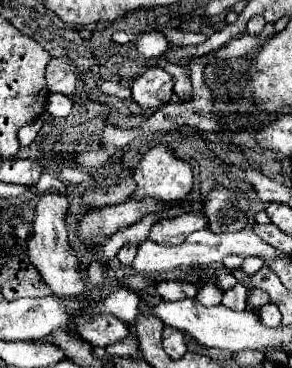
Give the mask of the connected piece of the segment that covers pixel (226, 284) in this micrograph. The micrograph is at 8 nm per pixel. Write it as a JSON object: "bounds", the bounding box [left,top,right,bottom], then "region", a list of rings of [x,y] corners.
{"bounds":[216,269,236,293],"region":[[[220,269],[220,271],[216,271],[216,283],[218,283],[218,289],[222,293],[226,293],[236,285],[236,277],[228,269]]]}

